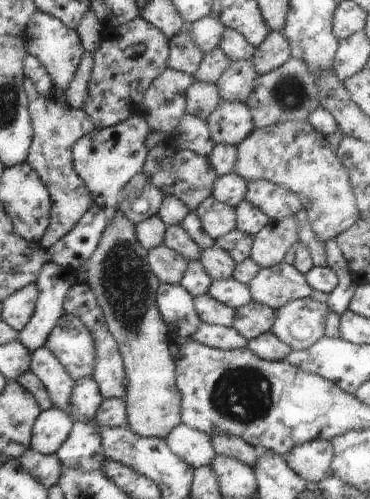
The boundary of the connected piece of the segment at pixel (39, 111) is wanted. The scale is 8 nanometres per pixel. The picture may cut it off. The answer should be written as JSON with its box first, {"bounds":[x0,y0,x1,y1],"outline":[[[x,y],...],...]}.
{"bounds":[23,77,96,250],"outline":[[[24,77],[23,85],[27,92],[29,115],[33,128],[33,139],[26,161],[38,173],[51,200],[48,228],[37,245],[37,247],[47,250],[59,238],[66,236],[87,213],[87,210],[94,206],[91,194],[74,170],[72,147],[77,140],[96,128],[86,112],[70,106],[65,109],[53,96],[52,99],[49,99],[49,97],[41,95],[28,77]]]}

